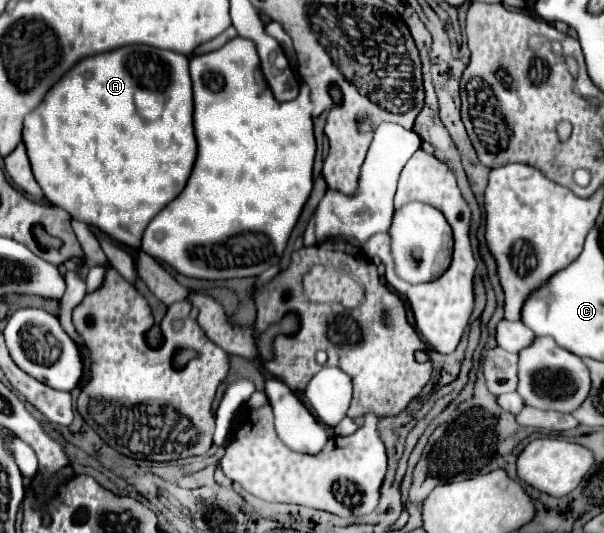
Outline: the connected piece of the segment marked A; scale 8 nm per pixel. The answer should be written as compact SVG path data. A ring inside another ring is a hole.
M122 46L122 48L110 50L110 52L96 54L92 58L86 56L78 64L74 64L50 88L50 92L44 96L40 106L34 108L24 118L22 140L24 140L24 146L28 148L28 158L30 158L36 182L40 184L48 202L66 210L72 218L100 228L102 232L106 232L116 242L140 250L142 234L144 234L148 222L170 200L174 200L182 192L182 188L186 186L186 180L190 176L194 158L196 158L196 138L194 138L194 130L192 130L192 84L190 84L190 74L188 74L188 56L178 54L178 52L170 52L170 50L158 50L158 48L152 48L152 46Z

